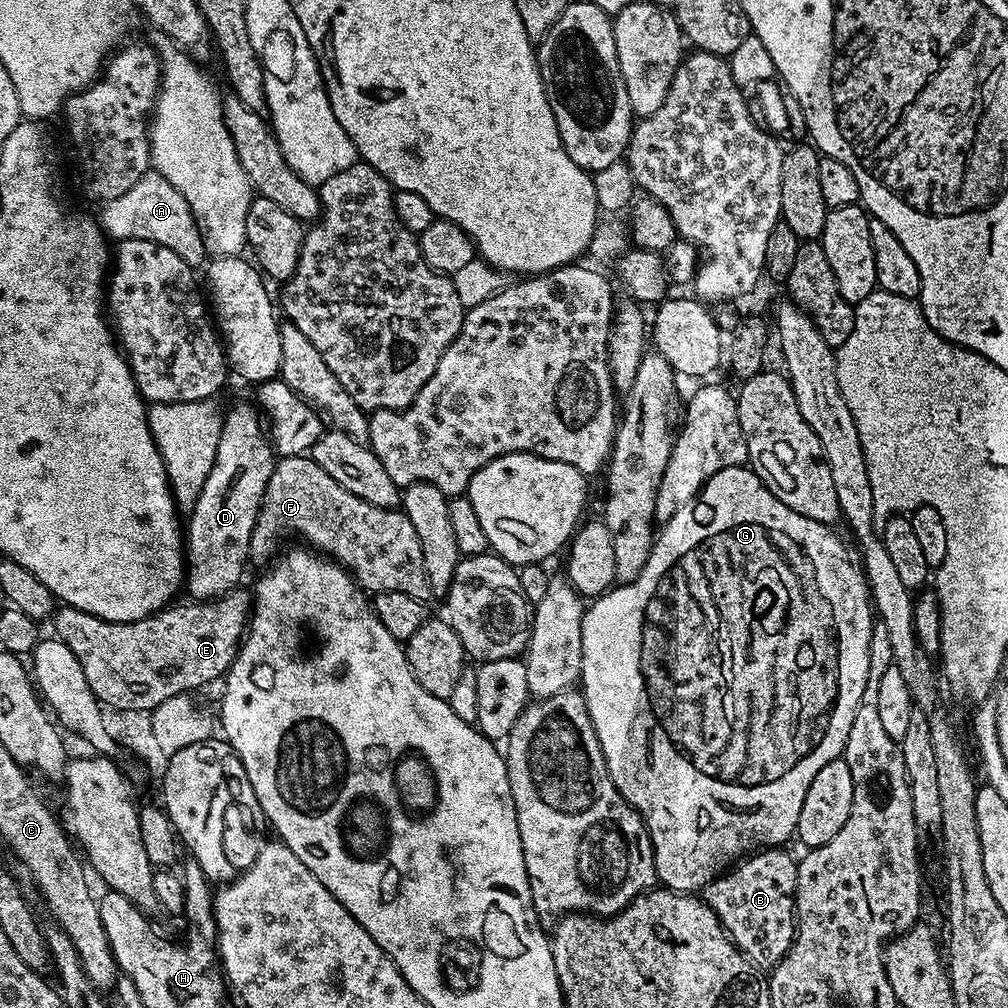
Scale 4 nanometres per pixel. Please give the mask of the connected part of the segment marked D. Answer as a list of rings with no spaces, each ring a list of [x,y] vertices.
[[[251,403],[248,404],[236,404],[229,412],[223,413],[222,419],[224,425],[220,431],[220,437],[218,438],[218,454],[214,458],[214,466],[210,470],[210,474],[206,478],[206,486],[202,486],[202,490],[198,494],[198,502],[192,508],[190,515],[186,520],[186,592],[188,592],[193,601],[196,602],[212,602],[216,597],[224,596],[233,588],[237,587],[241,583],[240,580],[244,576],[244,567],[249,567],[250,557],[248,551],[250,550],[250,538],[254,534],[254,522],[258,518],[260,513],[260,503],[262,498],[266,494],[266,482],[270,482],[270,474],[274,470],[274,466],[277,462],[277,457],[272,451],[272,441],[269,433],[266,431],[265,425],[262,423],[262,416],[259,411]]]

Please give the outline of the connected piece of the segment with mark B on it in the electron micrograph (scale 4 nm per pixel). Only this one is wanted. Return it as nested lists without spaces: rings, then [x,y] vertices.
[[[783,847],[765,848],[741,859],[739,863],[719,875],[702,890],[704,903],[714,910],[718,922],[724,927],[732,945],[760,970],[771,970],[790,950],[796,936],[796,883],[797,857]]]

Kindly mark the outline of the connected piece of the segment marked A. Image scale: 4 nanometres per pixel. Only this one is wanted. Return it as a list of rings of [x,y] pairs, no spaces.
[[[155,170],[144,172],[142,178],[122,194],[121,197],[107,201],[103,205],[101,227],[115,241],[144,240],[174,250],[183,261],[193,268],[205,263],[201,233],[184,196]]]

